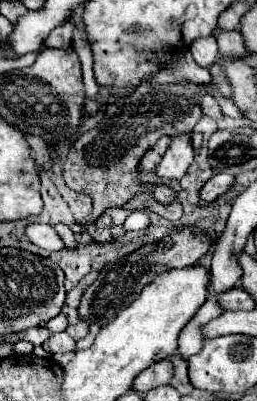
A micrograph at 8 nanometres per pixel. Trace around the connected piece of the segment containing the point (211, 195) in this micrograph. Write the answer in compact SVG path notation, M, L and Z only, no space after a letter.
M218 173L214 175L212 179L208 179L202 189L200 189L200 199L208 201L208 203L214 203L220 195L224 195L232 185L234 185L234 177L228 175L228 173Z

